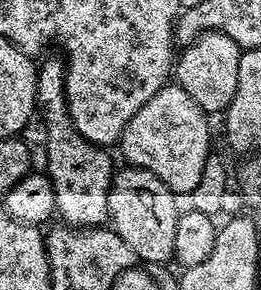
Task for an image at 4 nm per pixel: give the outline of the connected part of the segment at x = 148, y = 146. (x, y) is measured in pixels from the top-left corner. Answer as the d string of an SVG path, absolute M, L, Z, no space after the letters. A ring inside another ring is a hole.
M168 83L124 127L120 138L122 153L136 169L152 171L175 193L190 192L204 175L206 160L212 156L208 114L176 83Z

